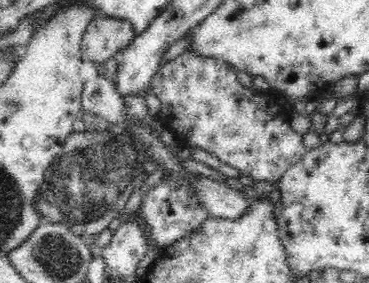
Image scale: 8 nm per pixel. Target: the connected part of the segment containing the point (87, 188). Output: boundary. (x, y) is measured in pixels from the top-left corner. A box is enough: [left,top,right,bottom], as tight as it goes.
[37,128,158,238]

